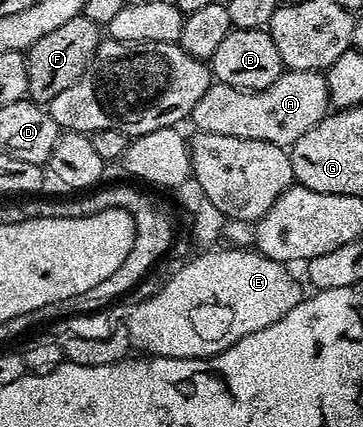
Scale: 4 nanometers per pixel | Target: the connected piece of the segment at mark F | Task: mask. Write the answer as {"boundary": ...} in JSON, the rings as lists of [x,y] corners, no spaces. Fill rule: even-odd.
{"boundary":[[[87,16],[72,18],[72,22],[64,22],[64,26],[52,30],[52,34],[44,34],[40,42],[26,49],[26,73],[28,86],[26,91],[29,99],[39,106],[49,105],[56,94],[71,88],[76,81],[85,74],[98,49],[100,43],[99,25],[93,24]]]}

